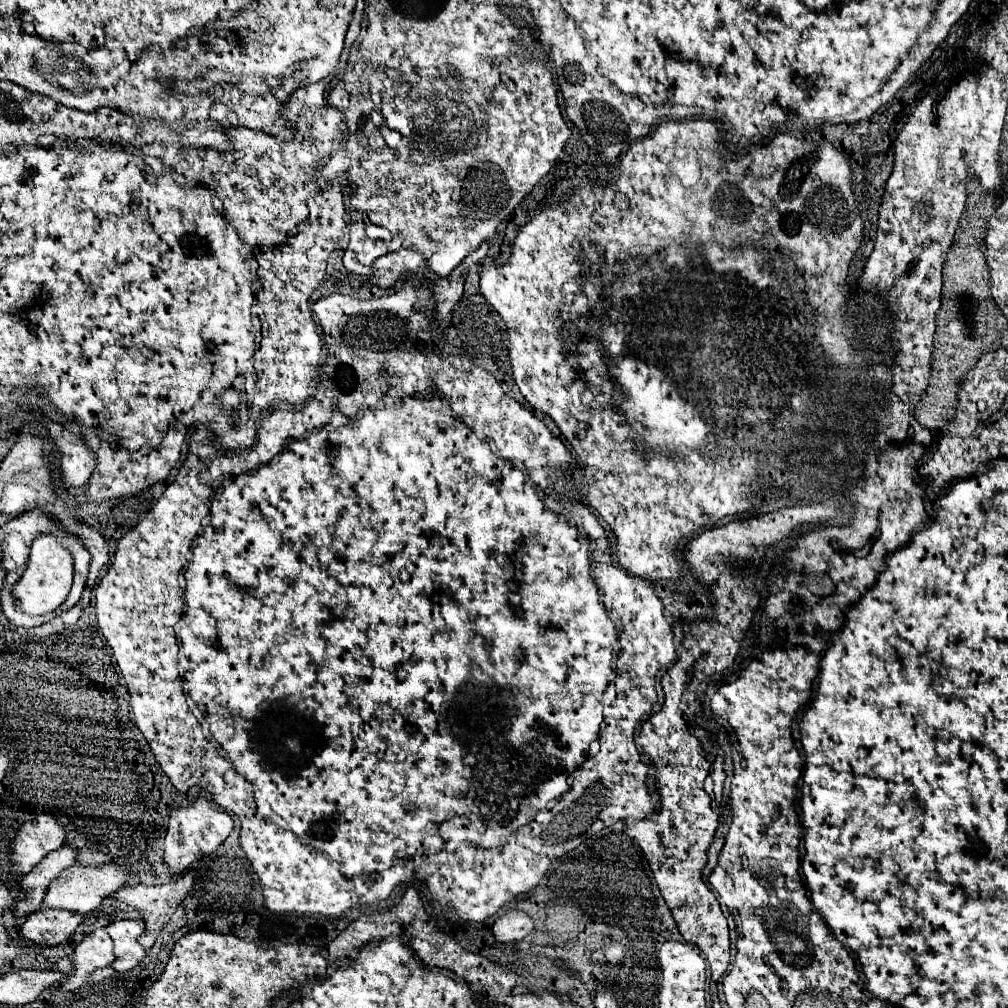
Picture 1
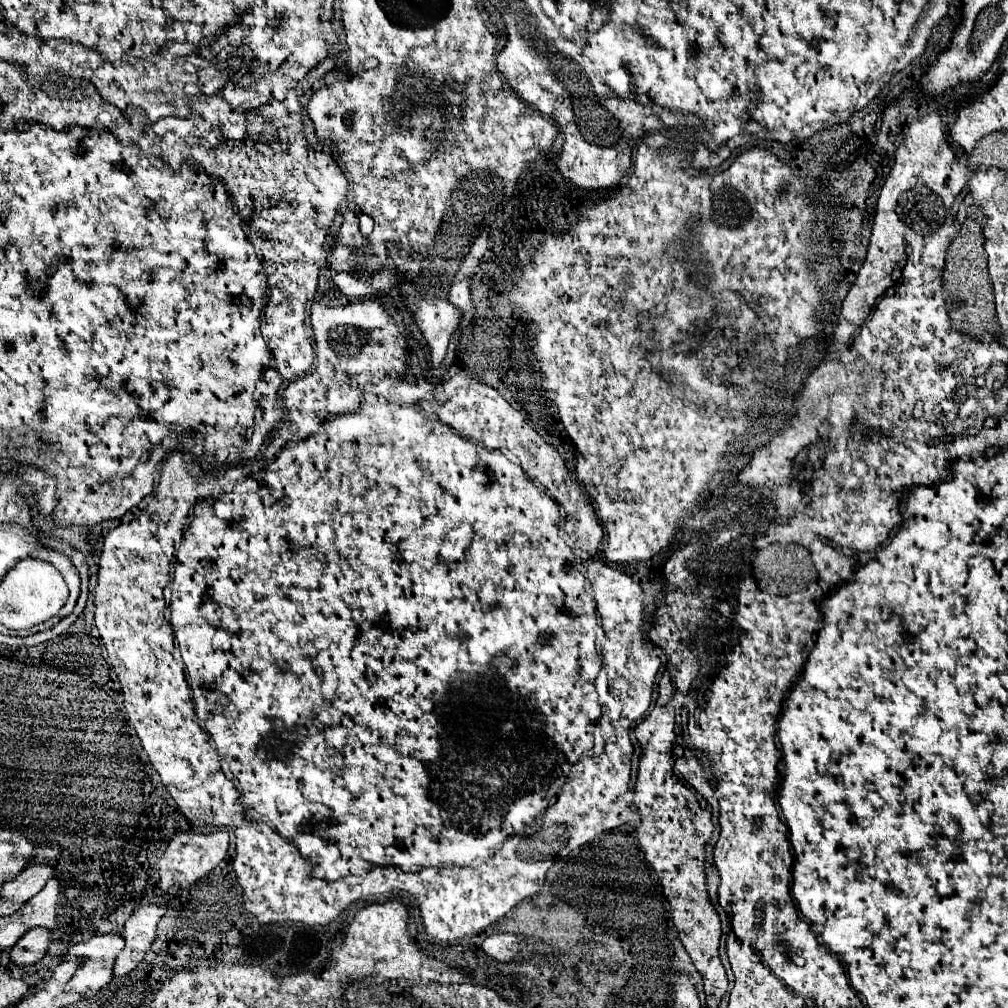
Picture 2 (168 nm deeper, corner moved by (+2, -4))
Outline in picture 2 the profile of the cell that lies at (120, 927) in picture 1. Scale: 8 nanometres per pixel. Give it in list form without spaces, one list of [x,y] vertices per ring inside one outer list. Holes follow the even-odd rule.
[[[119,934],[93,936],[91,940],[87,940],[87,944],[81,942],[71,946],[65,952],[63,960],[83,958],[85,962],[79,964],[77,972],[67,982],[65,992],[77,992],[81,996],[97,994],[103,986],[111,982],[113,962],[115,962],[115,956],[123,950],[123,946],[125,942],[121,940]]]

